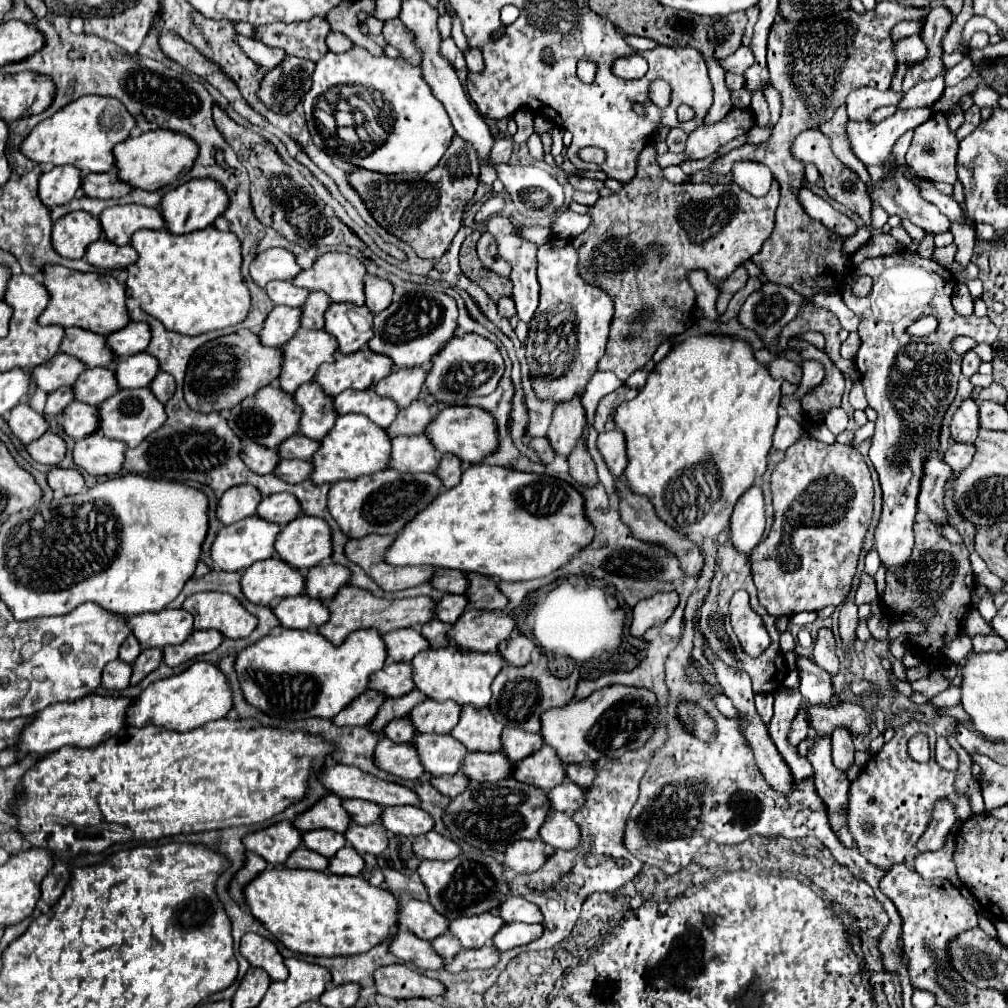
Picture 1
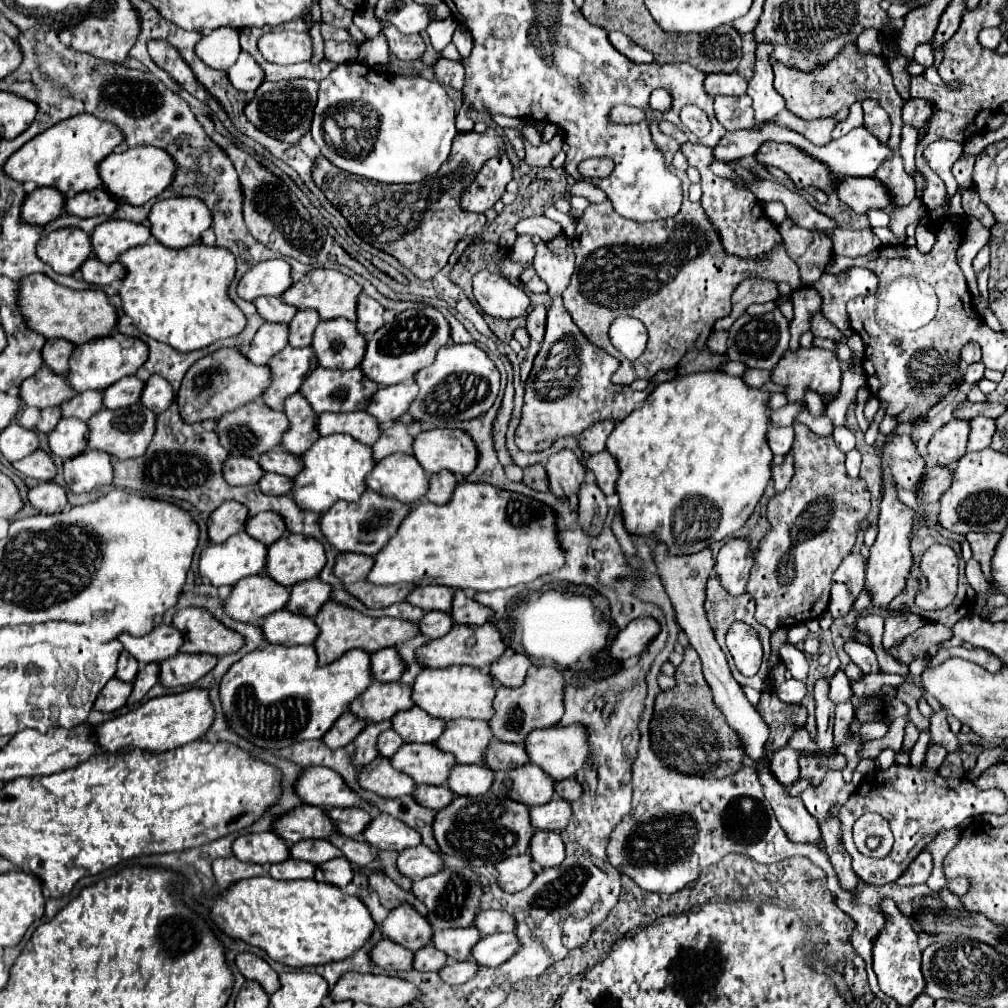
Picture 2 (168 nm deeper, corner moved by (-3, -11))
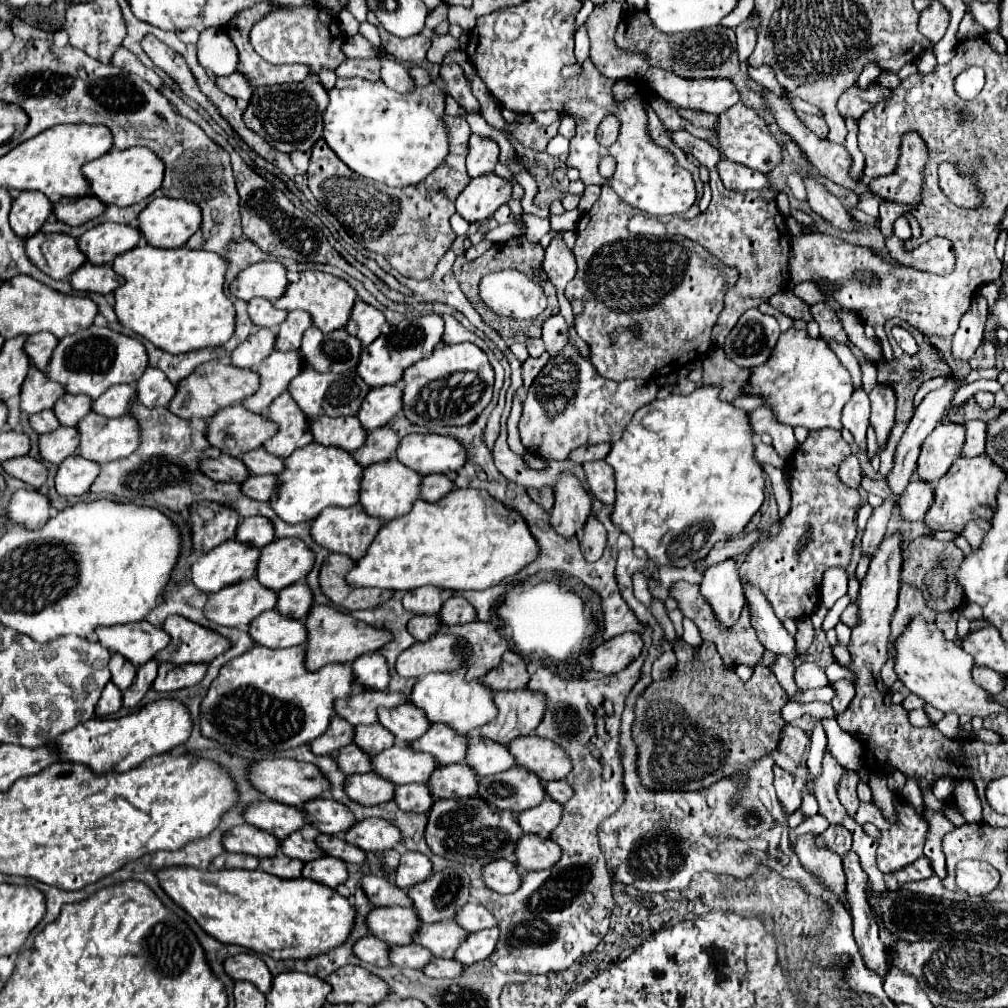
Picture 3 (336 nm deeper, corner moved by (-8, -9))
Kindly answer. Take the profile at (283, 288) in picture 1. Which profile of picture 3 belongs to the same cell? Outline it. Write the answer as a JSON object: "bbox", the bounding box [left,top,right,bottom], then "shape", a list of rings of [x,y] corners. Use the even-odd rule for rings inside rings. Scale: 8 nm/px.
{"bbox":[247,297,287,329],"shape":[[[255,297],[253,301],[247,303],[247,313],[249,313],[253,325],[267,327],[267,329],[279,327],[285,321],[285,317],[287,317],[287,311],[275,309],[269,301],[265,301],[261,297]]]}

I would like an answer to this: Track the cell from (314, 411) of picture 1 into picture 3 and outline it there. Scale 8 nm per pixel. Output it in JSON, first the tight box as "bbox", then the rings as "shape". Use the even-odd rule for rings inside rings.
{"bbox":[263,393,313,459],"shape":[[[283,393],[281,397],[277,397],[277,401],[273,401],[273,405],[269,405],[265,417],[279,425],[277,433],[263,445],[271,455],[285,459],[295,449],[305,447],[313,441],[307,419],[299,411],[295,401],[289,397],[289,393]]]}

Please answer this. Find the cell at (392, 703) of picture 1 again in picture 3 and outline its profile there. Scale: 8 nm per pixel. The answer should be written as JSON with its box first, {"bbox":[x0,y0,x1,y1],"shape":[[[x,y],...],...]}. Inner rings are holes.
{"bbox":[335,743,371,775],"shape":[[[353,743],[347,745],[345,749],[339,751],[339,755],[335,757],[335,761],[339,763],[339,769],[345,773],[345,775],[353,775],[353,773],[367,773],[371,767],[369,767],[369,757],[367,753],[361,753],[361,749]]]}

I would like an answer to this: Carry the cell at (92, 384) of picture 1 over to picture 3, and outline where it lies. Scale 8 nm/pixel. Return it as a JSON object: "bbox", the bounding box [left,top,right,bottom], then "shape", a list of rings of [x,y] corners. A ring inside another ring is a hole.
{"bbox":[53,393,91,427],"shape":[[[65,393],[53,405],[53,413],[65,427],[75,427],[77,421],[81,421],[81,417],[85,417],[89,411],[91,411],[91,399],[85,395]]]}

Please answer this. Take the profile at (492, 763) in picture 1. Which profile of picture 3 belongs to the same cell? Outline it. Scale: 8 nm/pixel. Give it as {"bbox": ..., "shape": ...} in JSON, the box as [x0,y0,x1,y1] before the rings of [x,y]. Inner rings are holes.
{"bbox":[427,765,477,799],"shape":[[[447,765],[435,769],[427,787],[435,799],[473,797],[477,793],[477,775],[467,765]]]}

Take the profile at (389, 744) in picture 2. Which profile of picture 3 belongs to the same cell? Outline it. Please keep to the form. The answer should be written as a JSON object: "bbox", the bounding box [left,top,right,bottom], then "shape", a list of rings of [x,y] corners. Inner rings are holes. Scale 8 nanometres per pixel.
{"bbox":[353,723,395,755],"shape":[[[373,723],[373,725],[357,725],[353,729],[353,743],[363,749],[367,755],[377,755],[381,753],[383,749],[389,749],[393,747],[393,741],[395,737],[379,723]]]}

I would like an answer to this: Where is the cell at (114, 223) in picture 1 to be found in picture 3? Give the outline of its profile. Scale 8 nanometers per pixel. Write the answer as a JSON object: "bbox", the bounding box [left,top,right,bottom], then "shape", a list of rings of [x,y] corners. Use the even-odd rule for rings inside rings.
{"bbox":[79,223,141,265],"shape":[[[101,223],[79,237],[79,249],[93,265],[113,263],[121,253],[127,253],[141,239],[139,229],[117,223]]]}

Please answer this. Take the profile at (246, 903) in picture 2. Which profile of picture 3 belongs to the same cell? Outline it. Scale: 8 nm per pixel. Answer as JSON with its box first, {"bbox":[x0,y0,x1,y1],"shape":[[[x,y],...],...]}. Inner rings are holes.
{"bbox":[155,867,355,959],"shape":[[[163,867],[155,875],[159,879],[161,889],[173,899],[173,903],[187,911],[207,935],[225,945],[247,947],[255,953],[265,953],[273,959],[303,959],[321,955],[341,945],[353,929],[355,909],[351,901],[341,897],[335,889],[329,889],[327,885],[319,885],[317,881],[309,881],[303,877],[277,879],[275,875],[267,875],[261,869],[201,871],[195,867]]]}

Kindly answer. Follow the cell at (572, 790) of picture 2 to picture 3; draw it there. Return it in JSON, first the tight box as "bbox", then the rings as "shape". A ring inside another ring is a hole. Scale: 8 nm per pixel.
{"bbox":[545,779,573,803],"shape":[[[561,779],[561,781],[551,781],[551,783],[545,783],[545,793],[553,799],[553,801],[557,801],[557,803],[565,803],[565,801],[569,801],[569,797],[573,795],[573,789],[569,787],[569,785],[565,785],[565,781]]]}

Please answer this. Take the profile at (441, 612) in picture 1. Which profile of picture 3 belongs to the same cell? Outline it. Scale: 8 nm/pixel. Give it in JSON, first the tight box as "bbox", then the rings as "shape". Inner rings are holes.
{"bbox":[407,615,441,641],"shape":[[[415,615],[413,619],[409,619],[407,629],[409,633],[417,639],[417,641],[427,641],[437,629],[441,627],[441,621],[433,615]]]}

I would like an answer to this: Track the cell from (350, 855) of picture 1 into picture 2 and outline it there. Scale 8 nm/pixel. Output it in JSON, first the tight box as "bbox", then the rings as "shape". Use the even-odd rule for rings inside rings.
{"bbox":[316,857,354,887],"shape":[[[338,857],[338,859],[332,859],[324,865],[318,865],[316,867],[316,881],[322,881],[322,883],[330,883],[330,885],[336,885],[336,887],[346,887],[354,877],[354,871],[348,863],[348,859],[344,857]]]}

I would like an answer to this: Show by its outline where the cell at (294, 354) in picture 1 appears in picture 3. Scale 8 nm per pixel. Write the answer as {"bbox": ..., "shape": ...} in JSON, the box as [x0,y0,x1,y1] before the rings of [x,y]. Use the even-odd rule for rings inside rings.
{"bbox":[241,351,303,415],"shape":[[[273,351],[257,367],[257,373],[259,373],[257,393],[247,397],[241,405],[245,405],[245,409],[257,415],[265,415],[271,401],[279,397],[283,391],[287,391],[289,381],[295,375],[299,375],[301,367],[303,365],[301,365],[299,351]]]}

